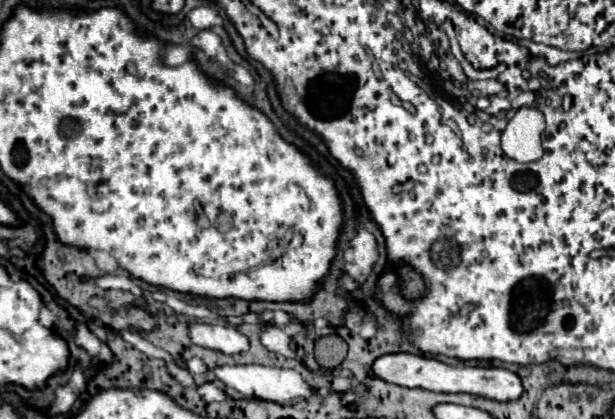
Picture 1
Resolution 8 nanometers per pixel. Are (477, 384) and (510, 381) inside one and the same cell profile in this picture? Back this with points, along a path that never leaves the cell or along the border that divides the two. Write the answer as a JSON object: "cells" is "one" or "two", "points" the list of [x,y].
{"cells":"one","points":[[494,385]]}

